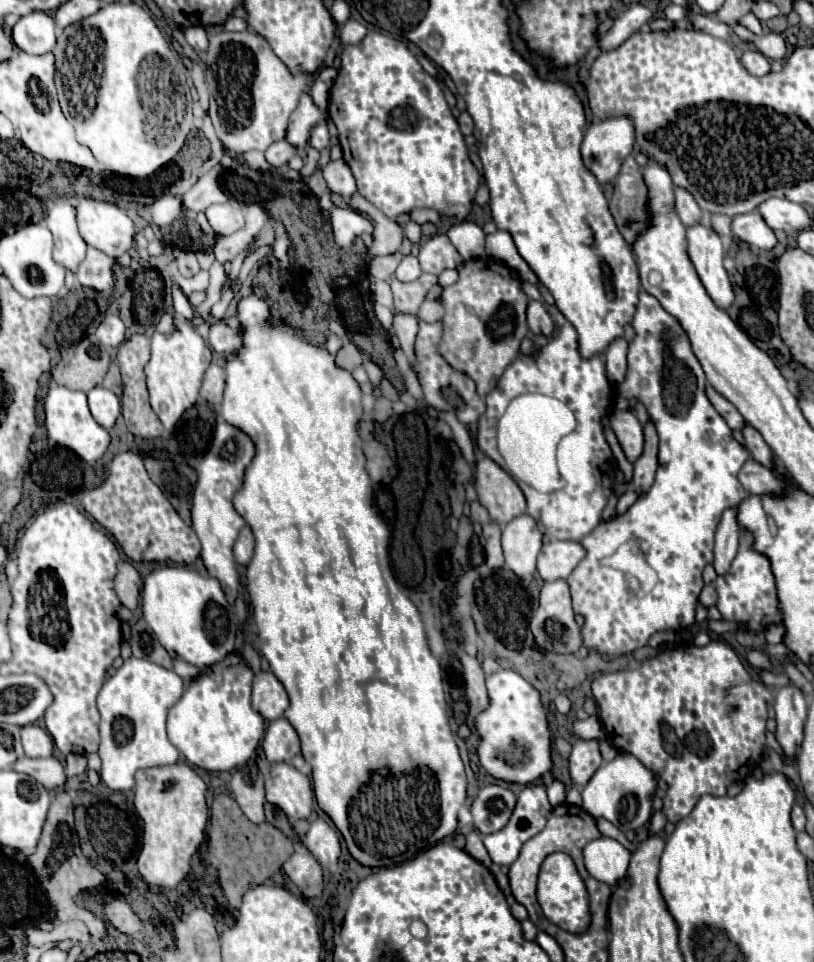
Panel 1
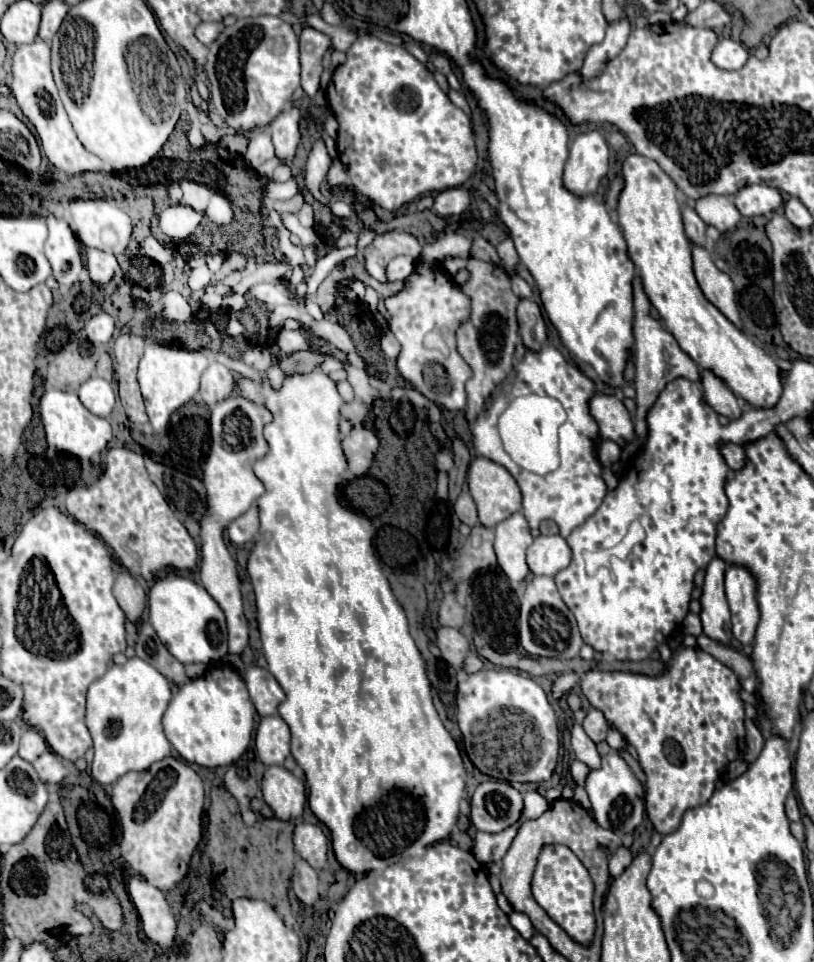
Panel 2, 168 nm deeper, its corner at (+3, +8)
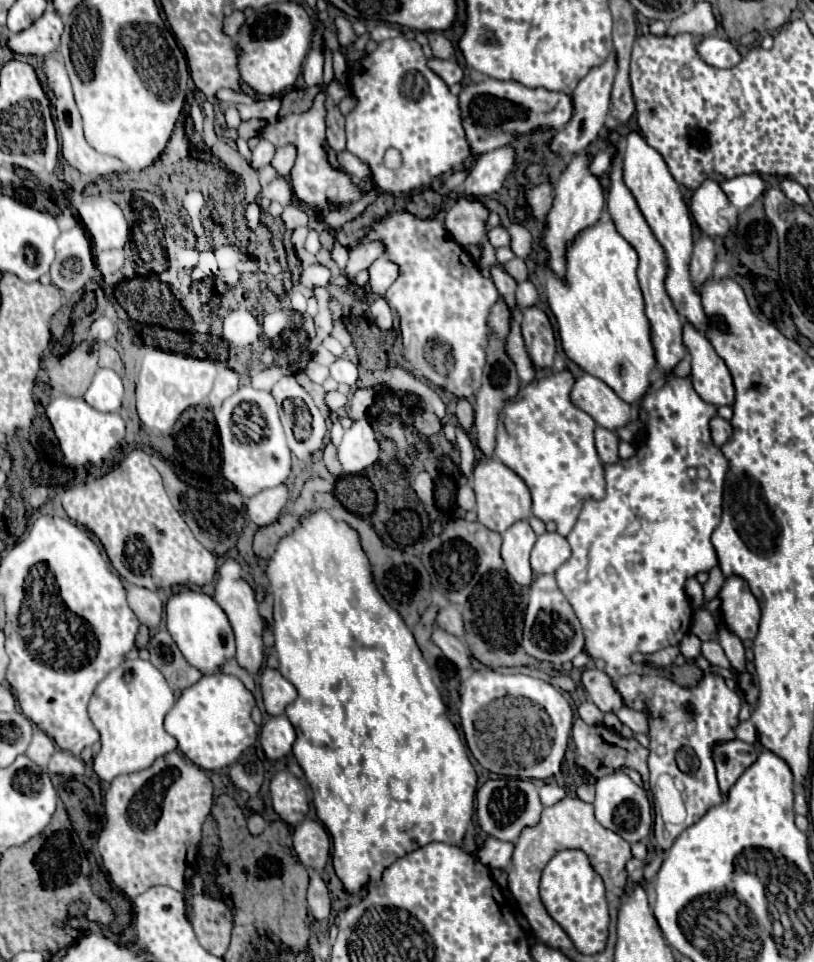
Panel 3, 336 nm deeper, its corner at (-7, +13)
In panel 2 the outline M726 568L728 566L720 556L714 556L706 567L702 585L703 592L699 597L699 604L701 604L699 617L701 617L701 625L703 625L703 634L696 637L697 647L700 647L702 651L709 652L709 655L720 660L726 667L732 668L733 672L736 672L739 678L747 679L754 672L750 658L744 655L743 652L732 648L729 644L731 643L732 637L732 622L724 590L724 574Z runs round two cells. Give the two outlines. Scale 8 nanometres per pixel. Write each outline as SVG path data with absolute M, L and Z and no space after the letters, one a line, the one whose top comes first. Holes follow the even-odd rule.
M714 556L705 570L701 604L701 625L703 634L716 643L730 646L732 637L732 622L729 605L724 590L724 574L728 568L720 556Z
M704 634L696 637L696 640L697 647L700 647L702 651L709 652L709 655L720 660L726 667L732 668L739 678L747 679L754 672L750 658L744 655L743 652L737 651L732 646L716 643Z

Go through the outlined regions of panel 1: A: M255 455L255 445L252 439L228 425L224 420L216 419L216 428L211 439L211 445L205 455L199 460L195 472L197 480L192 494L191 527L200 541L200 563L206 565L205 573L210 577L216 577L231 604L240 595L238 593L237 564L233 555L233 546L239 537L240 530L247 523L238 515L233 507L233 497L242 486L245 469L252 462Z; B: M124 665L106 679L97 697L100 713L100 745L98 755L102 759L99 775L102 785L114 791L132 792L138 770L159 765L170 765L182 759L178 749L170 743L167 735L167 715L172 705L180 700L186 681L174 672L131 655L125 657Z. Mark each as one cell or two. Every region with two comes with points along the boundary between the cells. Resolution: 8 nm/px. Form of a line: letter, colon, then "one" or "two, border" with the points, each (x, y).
A: one
B: one

